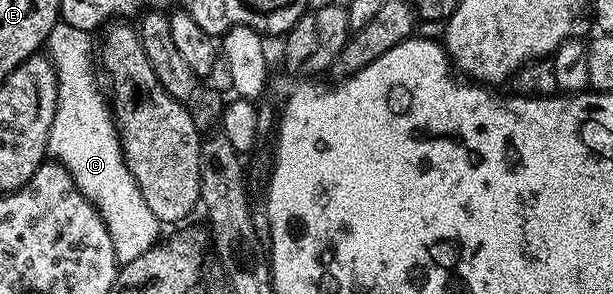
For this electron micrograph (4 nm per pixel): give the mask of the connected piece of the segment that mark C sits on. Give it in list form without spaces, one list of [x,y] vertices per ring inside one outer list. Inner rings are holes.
[[[61,20],[58,23],[56,23],[56,25],[54,25],[54,27],[52,28],[52,32],[46,38],[45,49],[48,51],[48,57],[50,59],[50,61],[54,63],[54,71],[56,72],[56,76],[58,77],[58,107],[56,108],[56,116],[52,120],[52,128],[50,129],[50,145],[48,147],[48,150],[49,150],[49,153],[52,155],[53,161],[62,165],[62,167],[64,169],[66,169],[67,172],[69,172],[69,174],[72,176],[72,180],[76,184],[78,190],[81,191],[81,193],[84,195],[84,197],[86,197],[88,199],[88,201],[90,201],[90,203],[92,203],[93,206],[98,207],[98,211],[100,212],[100,216],[102,217],[102,219],[104,220],[104,224],[108,228],[108,234],[110,236],[112,236],[112,248],[116,252],[116,256],[118,257],[118,261],[119,261],[119,263],[125,264],[125,263],[131,262],[132,260],[136,260],[136,256],[140,256],[144,252],[148,252],[149,250],[152,249],[152,247],[154,247],[154,245],[159,241],[158,229],[160,229],[160,223],[159,223],[158,218],[156,216],[152,216],[152,208],[148,208],[148,203],[146,203],[144,201],[144,196],[140,192],[140,188],[136,184],[136,180],[132,176],[132,172],[126,166],[126,157],[124,157],[124,155],[122,154],[122,140],[121,140],[121,138],[118,137],[118,127],[114,121],[114,116],[113,116],[111,107],[108,105],[107,95],[104,93],[104,90],[103,90],[104,95],[102,95],[102,90],[100,87],[98,87],[98,78],[96,75],[94,75],[94,66],[95,66],[95,70],[96,70],[96,46],[95,46],[95,43],[94,43],[94,46],[92,43],[90,43],[90,38],[92,38],[91,31],[81,30],[80,28],[72,28],[67,22],[63,22]]]

